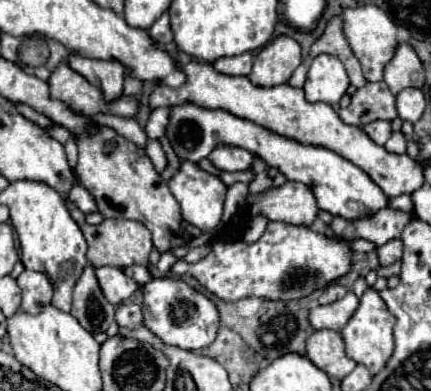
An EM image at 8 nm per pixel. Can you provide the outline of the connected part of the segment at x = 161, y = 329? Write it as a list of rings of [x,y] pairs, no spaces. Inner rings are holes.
[[[152,278],[144,286],[144,324],[166,344],[200,350],[214,342],[218,332],[218,310],[210,298],[192,290],[188,284],[176,278]]]

